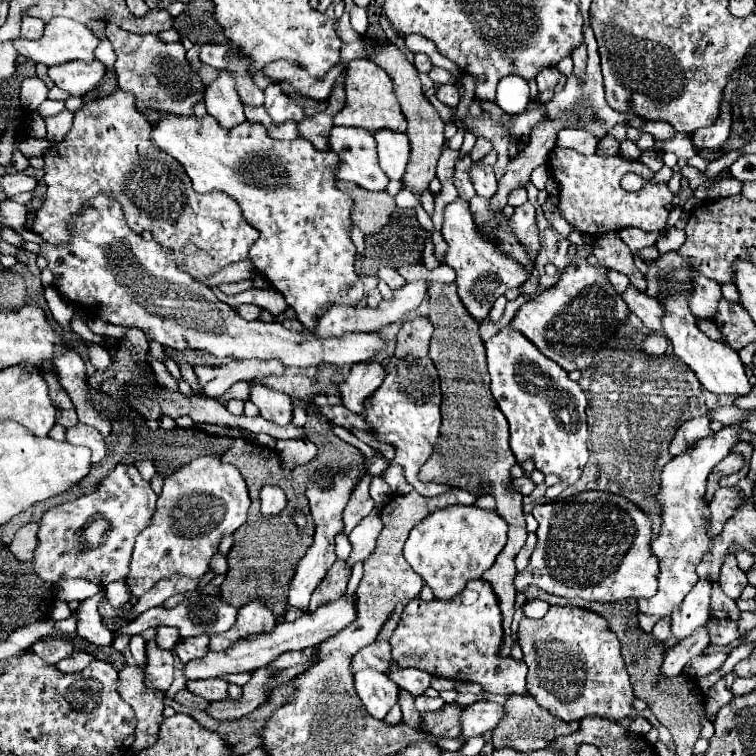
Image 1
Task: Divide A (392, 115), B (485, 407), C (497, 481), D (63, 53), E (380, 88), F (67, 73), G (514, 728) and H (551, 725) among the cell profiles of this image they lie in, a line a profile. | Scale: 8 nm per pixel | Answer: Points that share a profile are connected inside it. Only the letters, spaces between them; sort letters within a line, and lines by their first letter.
A E
B C
D
F
G H

